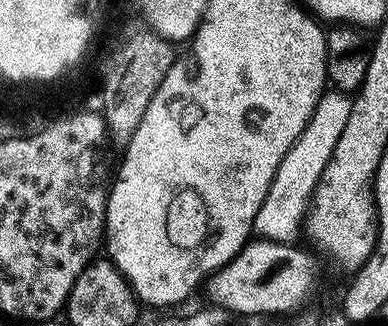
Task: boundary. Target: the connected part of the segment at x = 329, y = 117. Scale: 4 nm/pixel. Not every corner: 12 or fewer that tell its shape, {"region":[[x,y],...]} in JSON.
{"region":[[324,91],[254,226],[295,242],[352,97]]}

